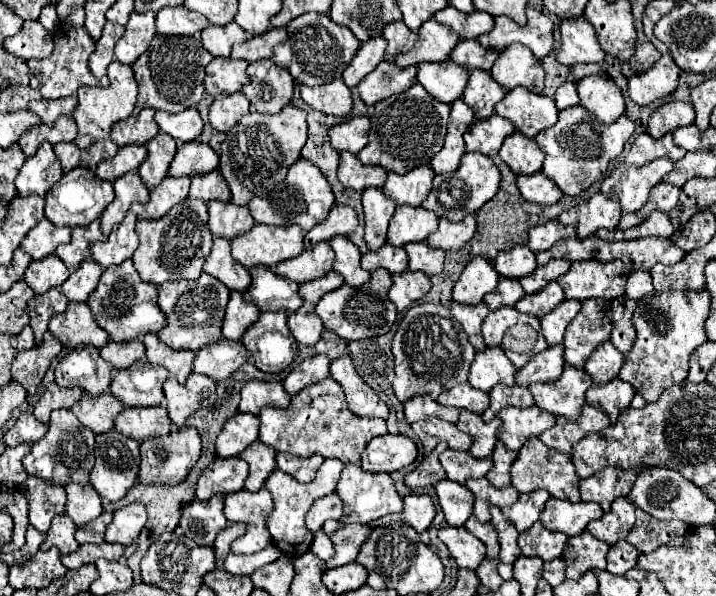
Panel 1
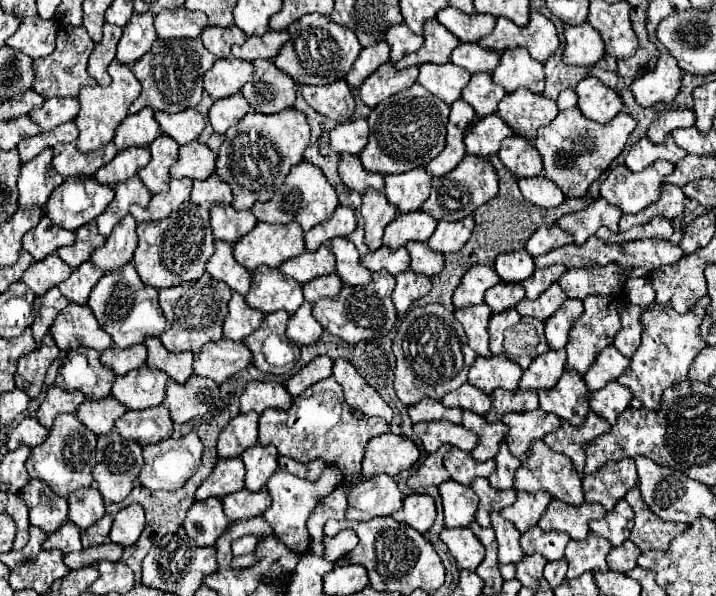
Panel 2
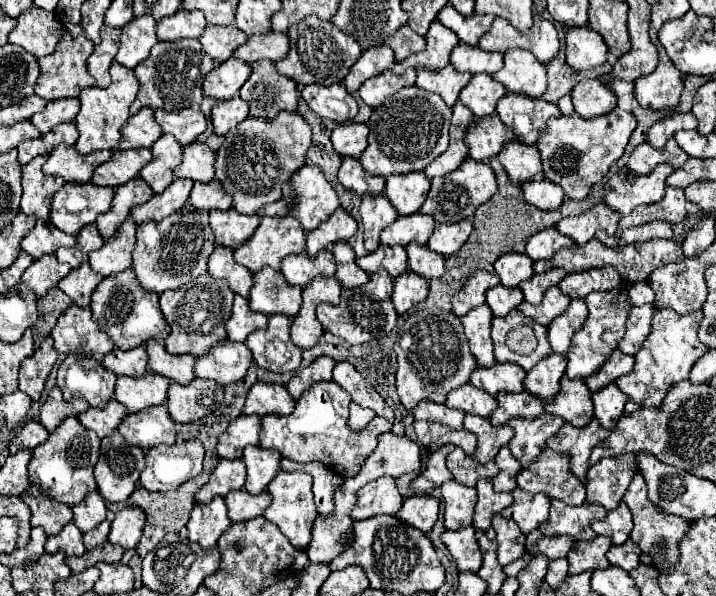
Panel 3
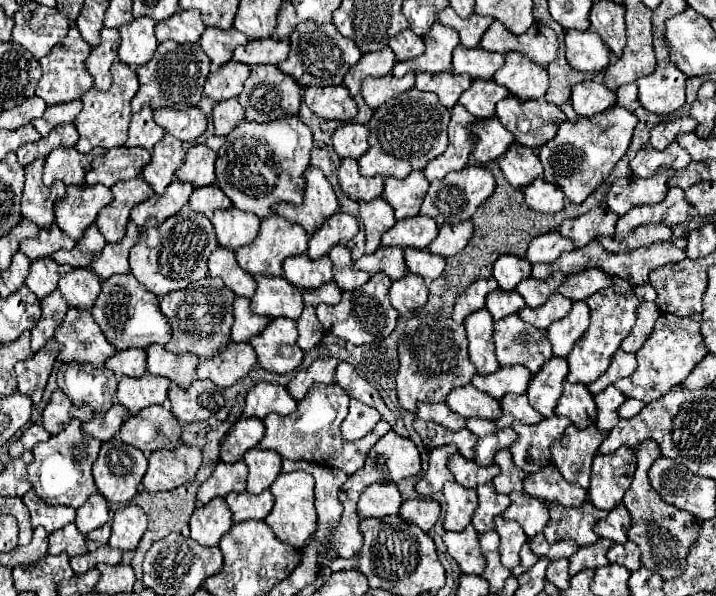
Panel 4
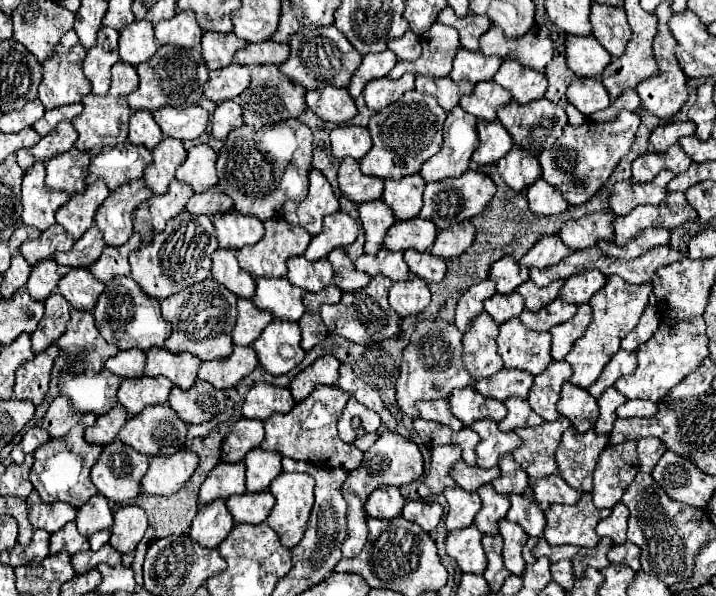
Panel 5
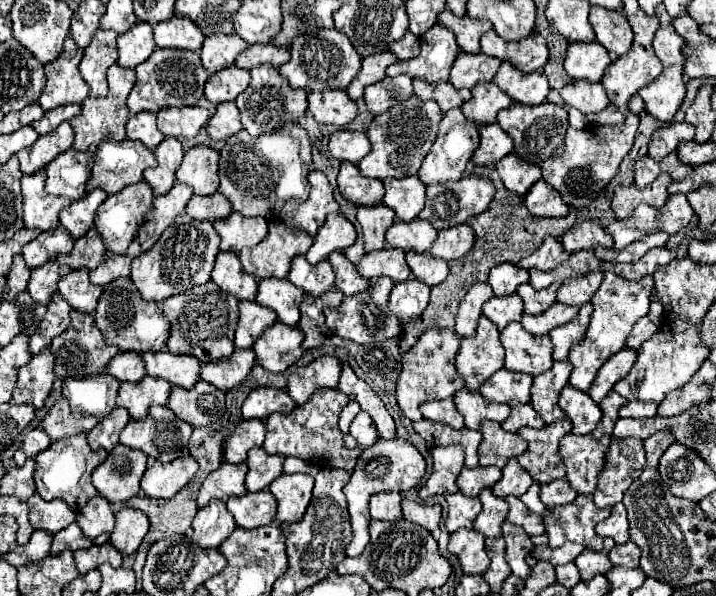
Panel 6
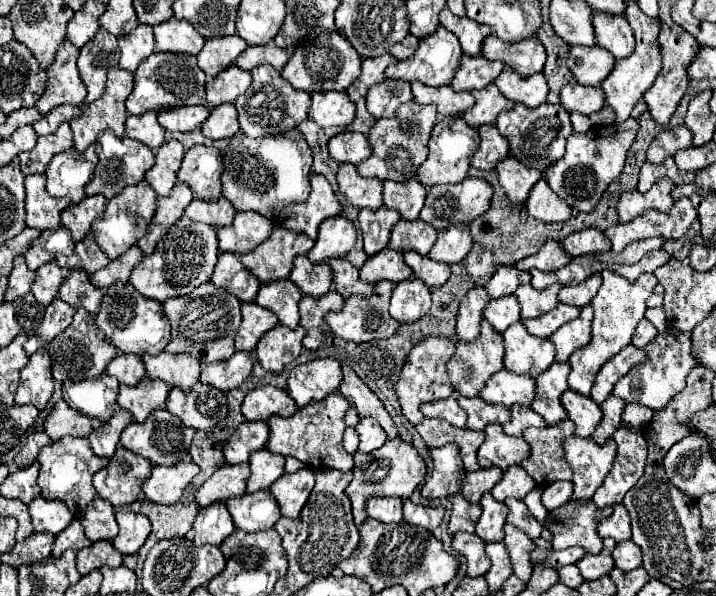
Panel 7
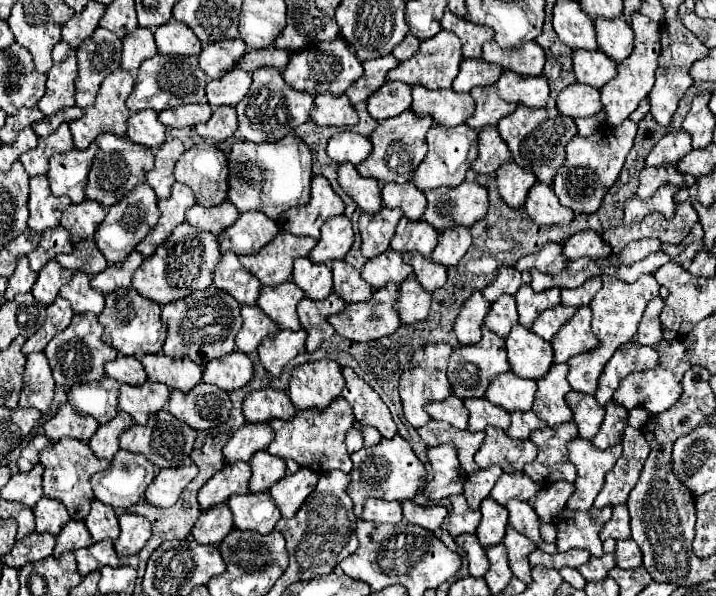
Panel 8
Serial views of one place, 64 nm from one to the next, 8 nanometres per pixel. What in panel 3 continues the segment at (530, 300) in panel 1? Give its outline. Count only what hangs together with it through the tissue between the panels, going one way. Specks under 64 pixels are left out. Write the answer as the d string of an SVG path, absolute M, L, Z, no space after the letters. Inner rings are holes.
M554 286L554 288L550 288L550 290L544 294L544 300L542 300L538 306L532 306L532 304L524 302L524 304L520 304L518 310L520 310L526 318L530 318L530 320L534 320L534 322L538 322L538 324L542 324L542 326L548 326L554 318L558 318L558 316L568 308L568 304L570 304L570 298L564 296L564 294Z

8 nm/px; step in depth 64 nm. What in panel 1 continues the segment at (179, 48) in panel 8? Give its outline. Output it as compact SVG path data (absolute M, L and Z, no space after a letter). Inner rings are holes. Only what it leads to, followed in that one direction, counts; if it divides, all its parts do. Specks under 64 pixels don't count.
M176 6L176 8L162 8L156 14L156 32L162 36L194 36L198 32L204 30L204 26L208 26L210 22L206 20L204 14L200 12L192 12L184 6Z

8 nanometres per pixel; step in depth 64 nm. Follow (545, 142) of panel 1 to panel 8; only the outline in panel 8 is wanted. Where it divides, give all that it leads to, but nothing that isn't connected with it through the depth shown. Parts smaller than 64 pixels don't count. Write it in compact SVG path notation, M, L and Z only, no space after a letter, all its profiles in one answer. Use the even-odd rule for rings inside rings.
M624 120L616 128L600 126L588 138L574 136L572 142L568 142L568 148L566 148L566 162L560 166L560 170L554 178L554 184L552 184L552 190L558 196L560 204L574 210L576 214L594 214L594 212L598 212L602 202L604 202L604 194L618 180L624 158L626 158L628 150L632 148L636 128L638 126L632 120Z

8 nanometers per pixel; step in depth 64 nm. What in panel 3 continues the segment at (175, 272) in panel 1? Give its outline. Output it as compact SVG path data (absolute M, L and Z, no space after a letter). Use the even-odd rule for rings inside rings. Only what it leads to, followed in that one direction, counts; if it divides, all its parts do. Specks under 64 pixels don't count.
M178 210L160 222L146 222L138 226L136 248L132 252L132 268L138 282L148 292L162 294L166 290L182 288L186 282L206 274L206 262L214 248L216 244L208 224L208 212Z

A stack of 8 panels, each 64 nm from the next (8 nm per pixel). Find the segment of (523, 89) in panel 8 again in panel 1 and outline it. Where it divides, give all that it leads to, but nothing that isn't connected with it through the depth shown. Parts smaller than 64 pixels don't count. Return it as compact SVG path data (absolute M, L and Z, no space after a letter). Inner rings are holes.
M514 44L502 50L490 74L506 90L512 90L516 86L524 86L534 94L540 94L544 90L542 64L534 60L532 52L522 44Z

